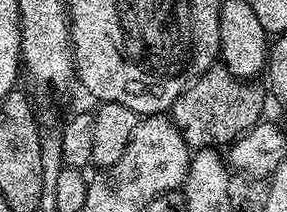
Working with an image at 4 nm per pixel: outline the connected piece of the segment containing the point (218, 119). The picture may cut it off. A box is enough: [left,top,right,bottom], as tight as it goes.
[170,64,266,151]

